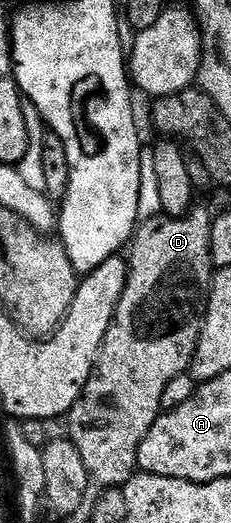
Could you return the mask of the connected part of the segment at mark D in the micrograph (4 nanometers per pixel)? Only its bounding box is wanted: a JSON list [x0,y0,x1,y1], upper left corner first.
[66,206,214,489]

